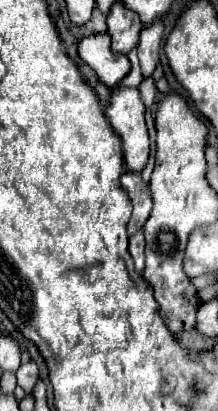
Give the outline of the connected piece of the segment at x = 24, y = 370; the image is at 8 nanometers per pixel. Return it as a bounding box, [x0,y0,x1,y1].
[16,360,40,392]

